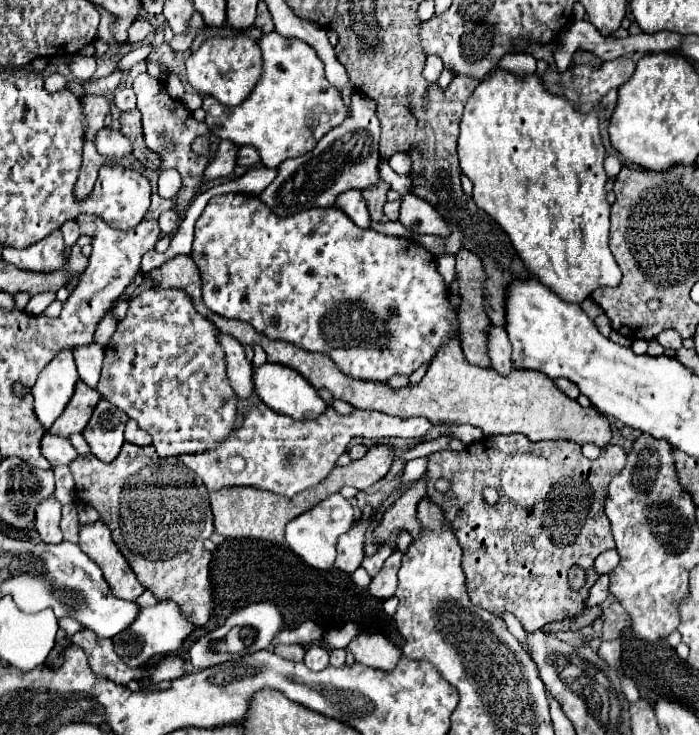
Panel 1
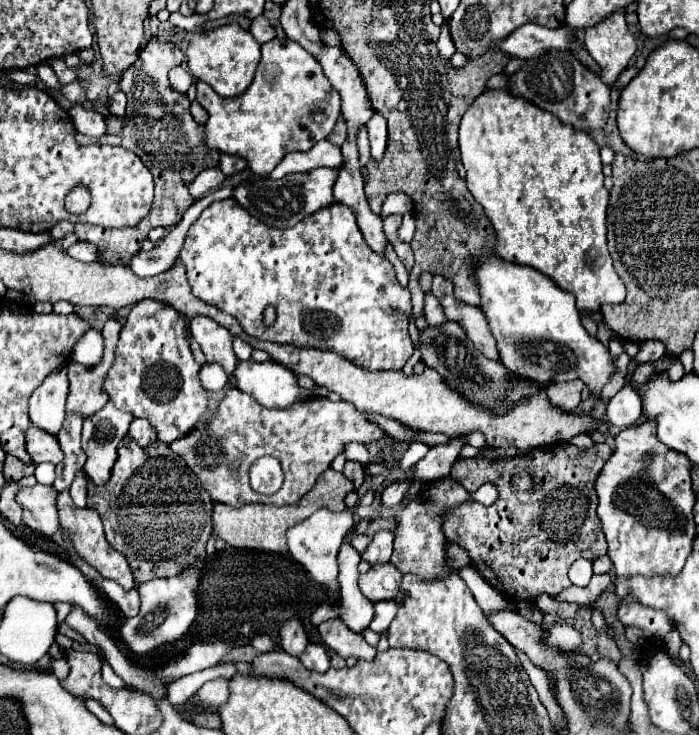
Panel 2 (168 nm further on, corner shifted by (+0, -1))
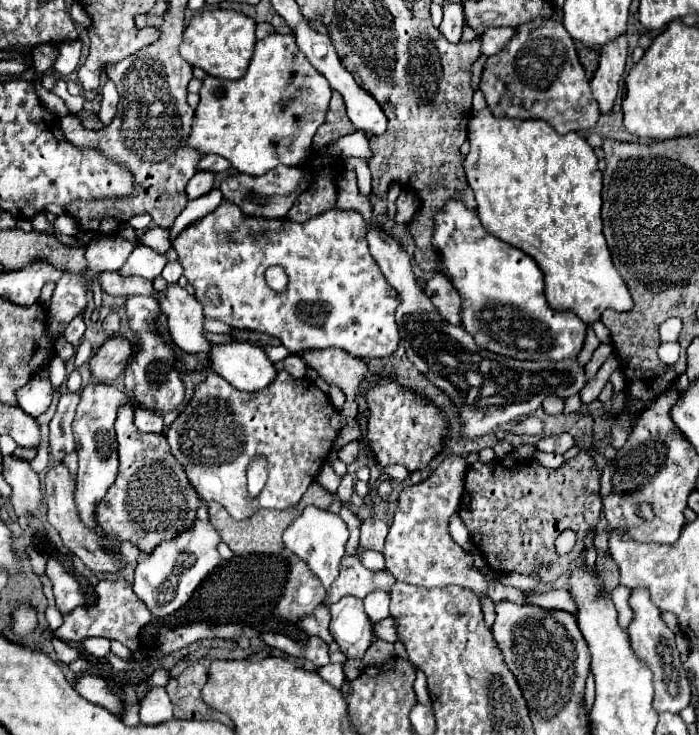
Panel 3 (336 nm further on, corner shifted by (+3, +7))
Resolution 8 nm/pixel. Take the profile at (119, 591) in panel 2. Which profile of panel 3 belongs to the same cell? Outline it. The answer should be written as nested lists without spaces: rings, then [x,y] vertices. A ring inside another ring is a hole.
[[[125,578],[119,580],[103,580],[95,586],[95,592],[99,594],[99,600],[91,608],[77,608],[63,616],[63,624],[55,630],[57,638],[71,638],[73,642],[81,642],[89,636],[103,636],[123,642],[127,648],[137,650],[139,648],[139,630],[151,620],[151,614],[147,612],[145,604],[135,596],[131,584]]]

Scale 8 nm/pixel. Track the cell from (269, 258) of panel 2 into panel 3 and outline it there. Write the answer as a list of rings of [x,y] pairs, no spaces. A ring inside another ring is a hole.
[[[223,200],[213,212],[209,212],[207,216],[195,220],[193,224],[189,224],[173,242],[173,248],[179,256],[179,262],[183,266],[183,276],[187,278],[187,282],[195,288],[195,298],[203,304],[203,310],[205,310],[205,316],[207,318],[213,318],[213,320],[221,320],[233,328],[245,328],[245,330],[255,330],[255,332],[265,332],[265,334],[271,334],[275,338],[281,340],[281,344],[285,348],[289,348],[289,334],[327,334],[327,348],[343,348],[347,350],[351,356],[357,356],[357,358],[385,358],[385,356],[391,356],[397,346],[399,346],[399,332],[397,332],[397,322],[395,322],[395,310],[399,306],[399,292],[387,282],[387,278],[383,276],[383,272],[379,270],[379,266],[375,264],[373,256],[369,254],[369,248],[367,248],[367,240],[365,240],[365,220],[363,216],[359,216],[359,212],[355,210],[339,210],[339,208],[333,208],[333,210],[327,210],[325,214],[319,214],[303,224],[297,224],[297,222],[291,222],[289,218],[253,218],[253,216],[247,216],[243,214],[235,204],[231,204],[229,200]],[[269,266],[283,266],[287,276],[289,276],[289,288],[285,290],[285,294],[275,294],[267,288],[265,284],[265,270]],[[209,284],[217,284],[219,292],[221,292],[221,306],[215,308],[215,304],[211,304],[207,298],[205,298],[205,290]]]

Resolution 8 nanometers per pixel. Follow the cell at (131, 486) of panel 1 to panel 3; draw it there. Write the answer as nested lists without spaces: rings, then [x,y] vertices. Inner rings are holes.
[[[133,404],[123,406],[119,410],[119,416],[115,420],[115,432],[117,432],[117,440],[119,440],[119,474],[117,474],[117,480],[113,482],[113,486],[109,488],[109,492],[105,494],[105,498],[97,504],[95,518],[97,518],[99,528],[103,530],[103,534],[115,536],[121,542],[129,540],[135,546],[139,546],[139,550],[143,554],[151,554],[163,540],[171,540],[195,524],[201,496],[187,480],[183,464],[179,460],[175,460],[175,456],[171,454],[171,448],[169,448],[165,436],[163,434],[143,434],[135,428]]]

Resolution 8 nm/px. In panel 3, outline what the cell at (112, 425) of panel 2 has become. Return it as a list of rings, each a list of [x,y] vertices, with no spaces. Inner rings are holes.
[[[89,384],[81,392],[81,402],[77,406],[77,416],[73,422],[73,436],[77,442],[77,454],[79,454],[79,472],[77,472],[77,510],[81,514],[81,520],[97,528],[95,524],[95,504],[107,494],[107,488],[115,482],[117,476],[117,440],[115,440],[115,420],[117,412],[123,404],[131,404],[133,398],[125,392],[117,390],[111,384]]]

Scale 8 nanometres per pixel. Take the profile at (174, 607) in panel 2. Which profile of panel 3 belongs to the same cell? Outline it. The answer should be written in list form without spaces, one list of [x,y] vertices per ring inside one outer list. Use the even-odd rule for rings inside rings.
[[[195,522],[195,528],[179,534],[175,540],[159,544],[155,552],[147,558],[143,558],[135,568],[135,582],[133,592],[139,600],[145,602],[147,610],[153,618],[165,618],[177,612],[181,606],[187,604],[195,588],[201,584],[201,580],[219,564],[223,564],[223,558],[217,552],[217,544],[221,542],[219,532],[209,522]]]

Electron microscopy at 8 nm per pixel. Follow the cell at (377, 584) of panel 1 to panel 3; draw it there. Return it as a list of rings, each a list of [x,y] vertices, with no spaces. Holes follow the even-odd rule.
[[[345,556],[341,564],[341,574],[331,586],[331,596],[327,604],[333,604],[341,596],[359,596],[365,598],[373,590],[391,590],[395,578],[387,570],[367,570],[357,556]]]

